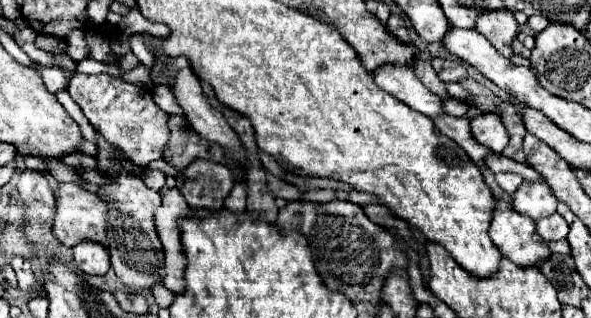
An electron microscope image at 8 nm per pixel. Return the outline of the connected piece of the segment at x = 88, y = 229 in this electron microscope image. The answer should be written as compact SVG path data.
M61 183L55 191L57 199L57 211L55 211L55 227L53 233L65 247L73 247L81 241L95 241L103 247L109 247L107 241L107 213L109 207L99 199L99 195L89 193L77 183Z

